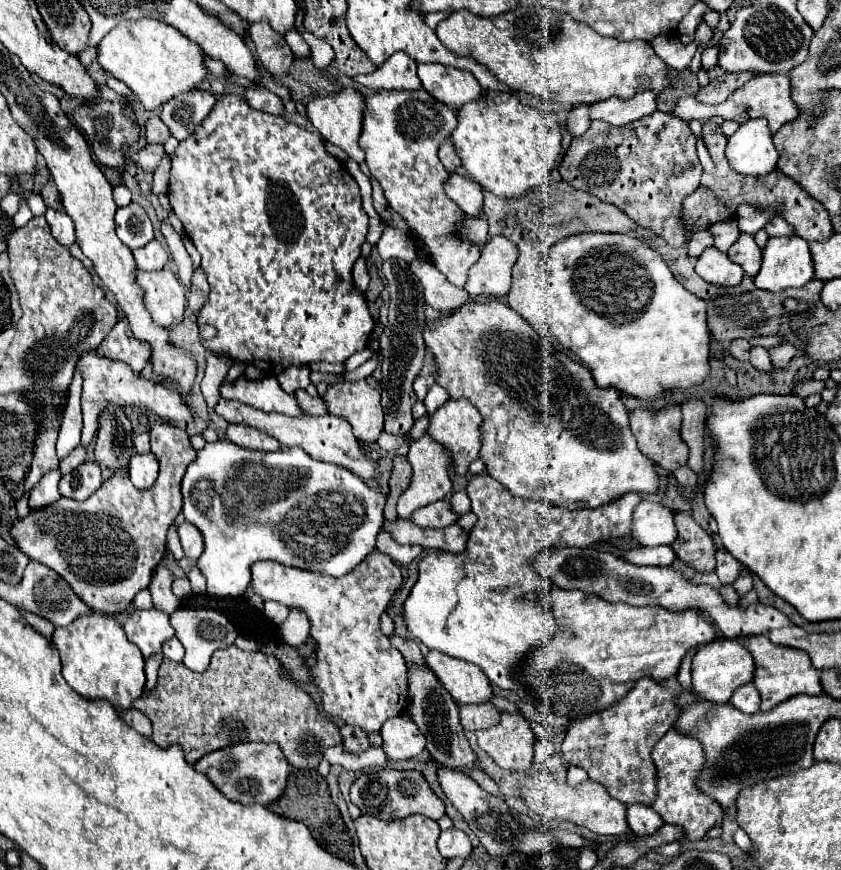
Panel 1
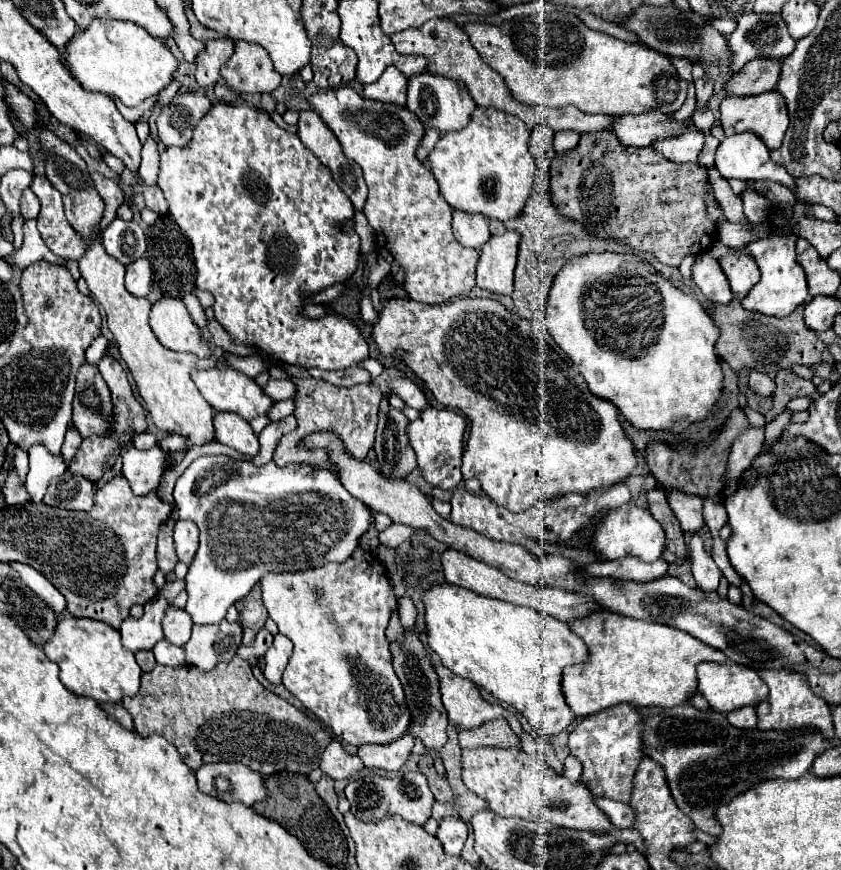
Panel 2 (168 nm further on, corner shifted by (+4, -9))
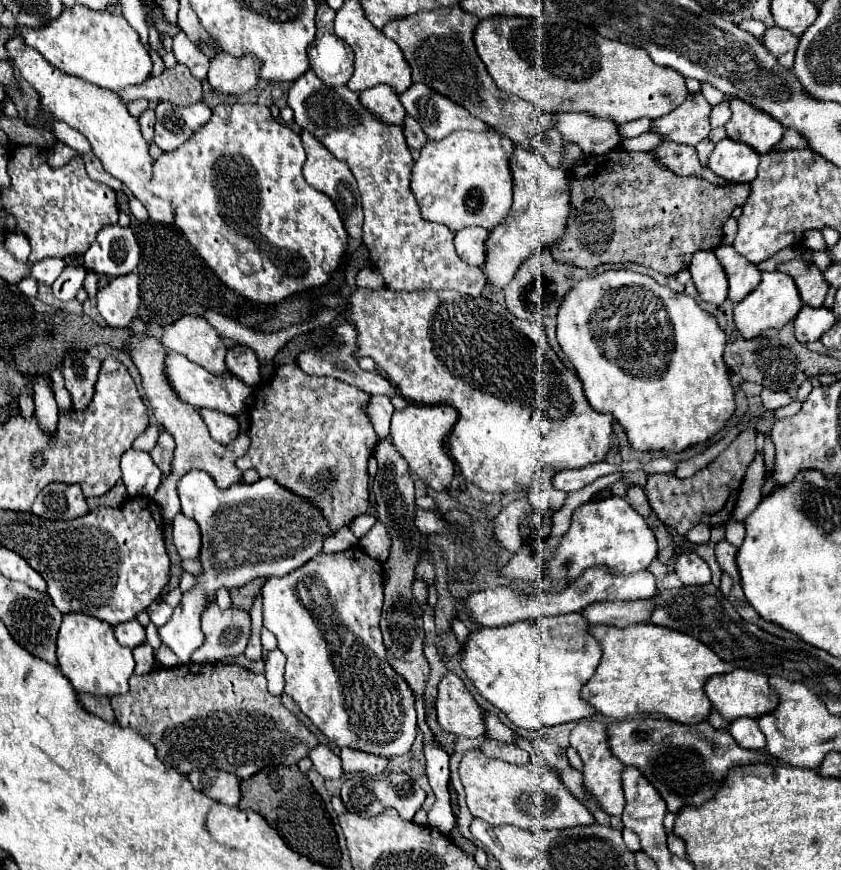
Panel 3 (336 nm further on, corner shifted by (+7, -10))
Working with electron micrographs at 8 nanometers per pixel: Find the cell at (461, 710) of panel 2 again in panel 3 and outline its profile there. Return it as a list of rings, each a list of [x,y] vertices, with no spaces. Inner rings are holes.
[[[447,672],[439,682],[439,694],[435,702],[439,726],[455,736],[479,738],[485,734],[483,708],[473,700],[463,680],[453,672]]]

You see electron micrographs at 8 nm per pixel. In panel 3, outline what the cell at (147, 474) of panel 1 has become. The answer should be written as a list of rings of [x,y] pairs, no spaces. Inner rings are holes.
[[[127,450],[121,458],[123,482],[129,496],[147,496],[151,498],[159,486],[161,470],[155,466],[151,456],[141,450]]]

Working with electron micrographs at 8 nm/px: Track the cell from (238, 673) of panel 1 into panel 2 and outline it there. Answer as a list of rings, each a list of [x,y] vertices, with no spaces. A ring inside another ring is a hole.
[[[234,657],[230,663],[220,663],[208,673],[198,671],[190,665],[182,665],[176,669],[156,665],[152,671],[142,675],[140,693],[132,699],[126,697],[122,705],[132,715],[136,733],[140,733],[142,737],[158,733],[164,739],[168,739],[172,745],[176,745],[184,763],[192,771],[196,771],[204,763],[238,761],[254,771],[260,771],[262,775],[278,771],[308,775],[312,769],[320,767],[320,757],[326,745],[332,741],[332,735],[318,721],[310,719],[276,693],[264,689],[252,675],[250,663],[240,657]]]

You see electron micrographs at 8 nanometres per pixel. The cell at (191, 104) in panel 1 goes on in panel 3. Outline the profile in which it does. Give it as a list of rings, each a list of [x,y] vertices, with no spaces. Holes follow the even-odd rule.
[[[159,102],[155,122],[155,138],[153,142],[163,150],[175,150],[183,142],[187,142],[193,132],[197,132],[209,118],[211,108],[203,102],[195,102],[189,106],[175,106],[169,102]]]

